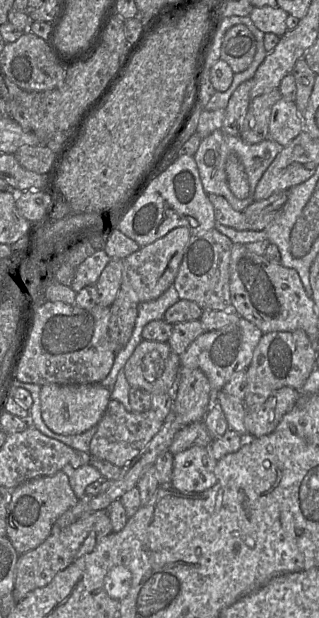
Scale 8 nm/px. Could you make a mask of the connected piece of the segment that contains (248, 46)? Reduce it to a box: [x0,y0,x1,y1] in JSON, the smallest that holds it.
[220,24,256,73]

